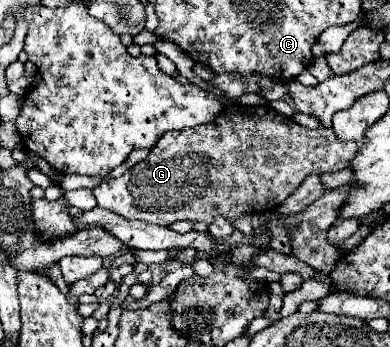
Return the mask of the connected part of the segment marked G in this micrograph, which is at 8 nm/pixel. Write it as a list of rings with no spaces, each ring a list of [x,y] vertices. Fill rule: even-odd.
[[[241,104],[227,106],[219,112],[215,122],[201,124],[185,130],[171,130],[151,148],[149,156],[127,170],[121,178],[105,180],[93,190],[99,208],[107,208],[127,220],[143,220],[149,224],[171,226],[173,222],[191,220],[205,222],[223,216],[235,220],[253,212],[275,210],[285,198],[289,198],[309,174],[339,172],[349,166],[359,146],[355,142],[341,142],[333,128],[309,130],[295,124],[291,118],[277,114],[269,106],[243,108]]]

